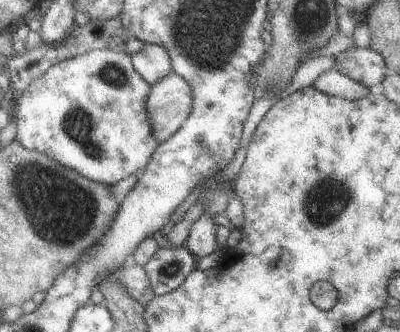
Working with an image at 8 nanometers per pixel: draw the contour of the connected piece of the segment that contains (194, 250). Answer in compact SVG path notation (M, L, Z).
M201 214L191 226L183 245L184 248L188 249L197 259L205 257L213 251L218 251L215 239L217 227L211 214Z

